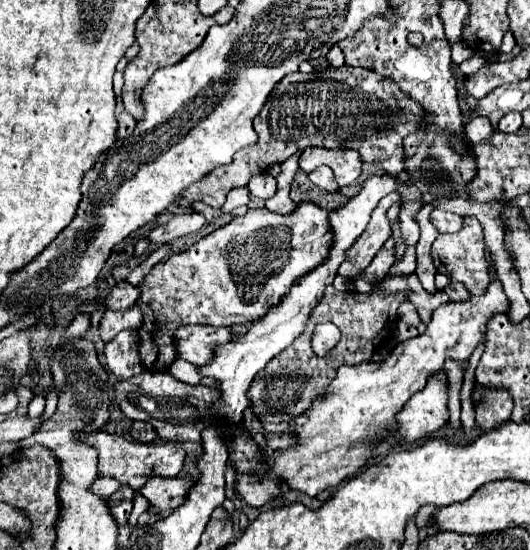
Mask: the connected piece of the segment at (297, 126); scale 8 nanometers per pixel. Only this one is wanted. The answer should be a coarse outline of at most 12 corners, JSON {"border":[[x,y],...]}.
{"border":[[369,69],[283,77],[259,141],[183,189],[223,207],[231,189],[309,145],[403,171],[399,127],[425,113]]}

